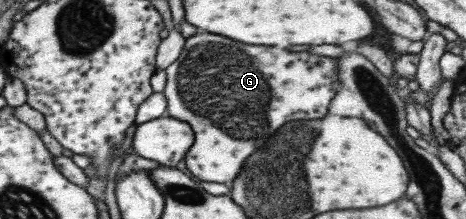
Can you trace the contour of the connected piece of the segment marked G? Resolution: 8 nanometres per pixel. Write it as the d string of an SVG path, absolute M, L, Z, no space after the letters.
M196 33L192 37L184 40L184 47L178 55L178 59L174 63L170 63L164 69L165 86L162 90L166 96L165 115L182 120L190 124L192 133L194 134L194 142L188 147L188 151L184 154L184 165L196 179L218 184L232 181L239 173L242 163L256 151L258 145L262 145L262 141L272 135L280 125L284 125L286 121L296 121L296 119L320 119L326 115L326 105L332 99L334 91L336 91L336 77L334 77L334 61L332 59L324 59L324 57L316 57L316 55L308 55L308 53L288 53L284 49L280 49L278 45L242 45L240 41L232 41L232 39L224 39L220 35L210 35L210 33Z

